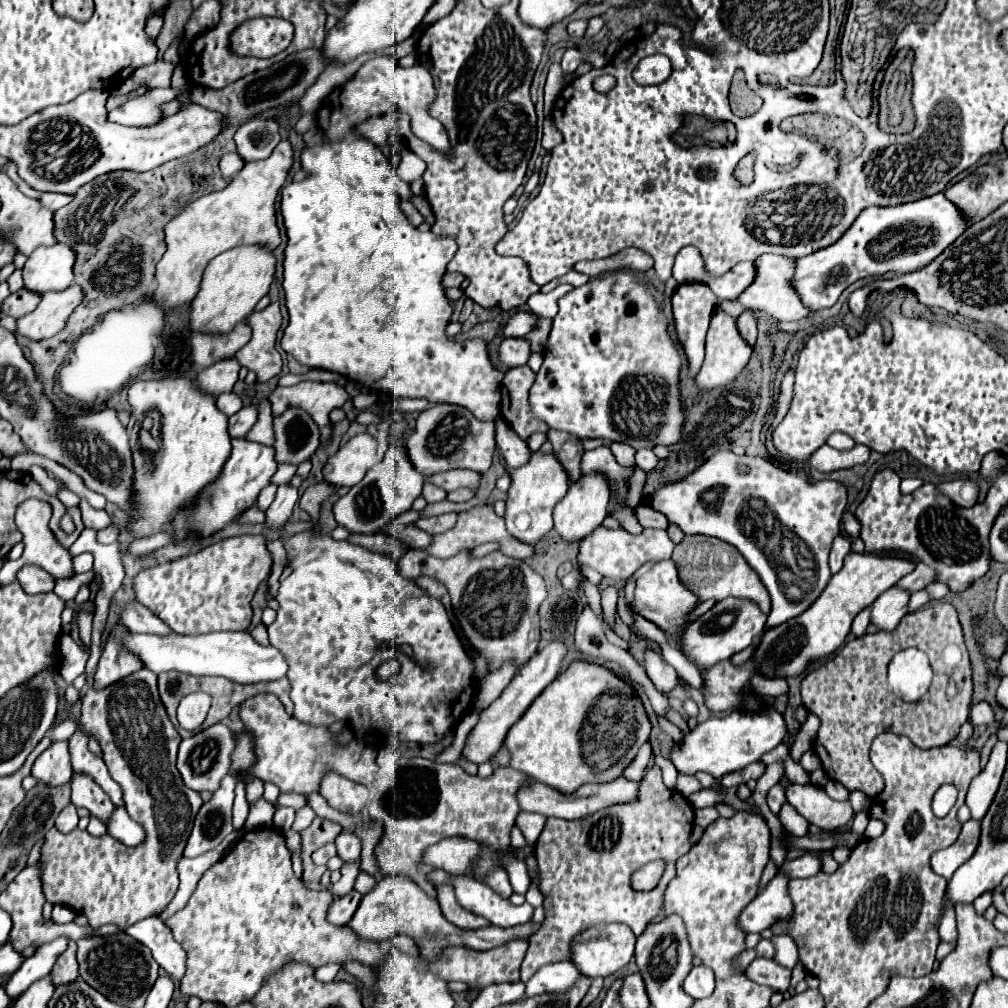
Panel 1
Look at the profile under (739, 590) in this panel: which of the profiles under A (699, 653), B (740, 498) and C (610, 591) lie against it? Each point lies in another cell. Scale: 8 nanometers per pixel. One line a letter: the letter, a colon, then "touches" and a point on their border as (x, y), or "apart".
A: touches (745, 598)
B: touches (743, 558)
C: apart

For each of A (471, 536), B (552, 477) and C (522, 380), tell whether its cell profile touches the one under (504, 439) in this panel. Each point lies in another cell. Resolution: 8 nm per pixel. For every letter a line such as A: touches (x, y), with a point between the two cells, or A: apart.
A: apart
B: touches (522, 464)
C: touches (512, 429)

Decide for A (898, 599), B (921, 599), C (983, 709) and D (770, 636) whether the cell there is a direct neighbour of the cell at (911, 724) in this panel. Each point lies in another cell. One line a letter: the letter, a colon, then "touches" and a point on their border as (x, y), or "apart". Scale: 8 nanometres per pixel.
A: touches (897, 624)
B: touches (921, 607)
C: touches (968, 712)
D: touches (834, 652)

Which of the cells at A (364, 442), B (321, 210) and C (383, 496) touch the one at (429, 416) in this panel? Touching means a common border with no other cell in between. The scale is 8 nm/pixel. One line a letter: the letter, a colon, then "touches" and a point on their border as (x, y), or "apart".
A: apart
B: touches (464, 409)
C: touches (410, 462)

